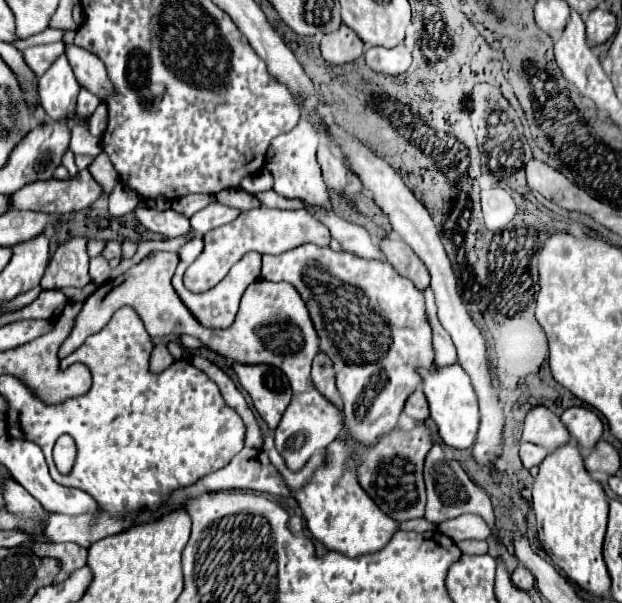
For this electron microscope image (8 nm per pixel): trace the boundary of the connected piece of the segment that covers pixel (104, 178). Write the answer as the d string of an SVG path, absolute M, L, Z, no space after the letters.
M104 152L94 158L94 162L88 166L88 170L90 170L90 174L92 174L96 180L100 180L100 182L104 184L106 194L112 192L112 188L114 188L116 182L118 182L118 174L114 172L114 166L110 164L110 160L108 160L108 156L106 156Z

